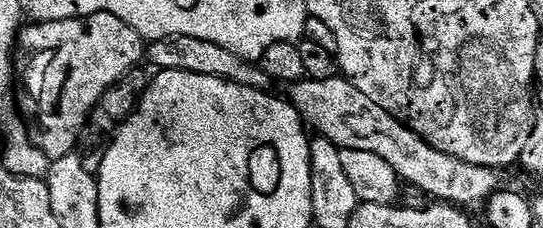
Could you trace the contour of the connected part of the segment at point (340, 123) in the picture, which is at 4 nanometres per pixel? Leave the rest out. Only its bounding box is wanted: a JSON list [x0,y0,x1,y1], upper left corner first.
[288,74,426,190]

